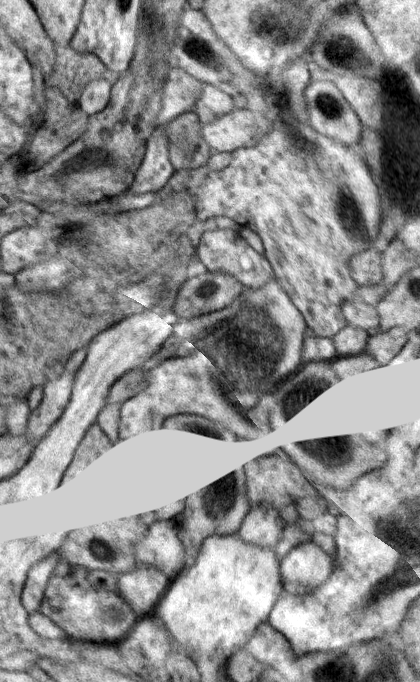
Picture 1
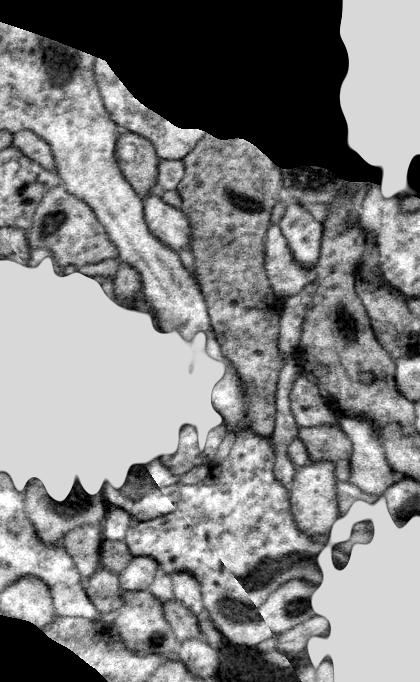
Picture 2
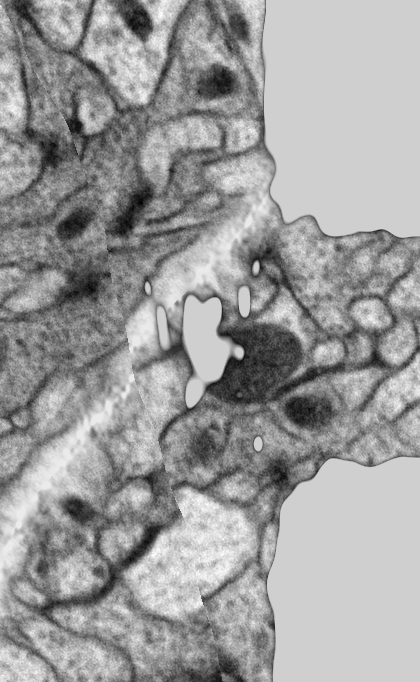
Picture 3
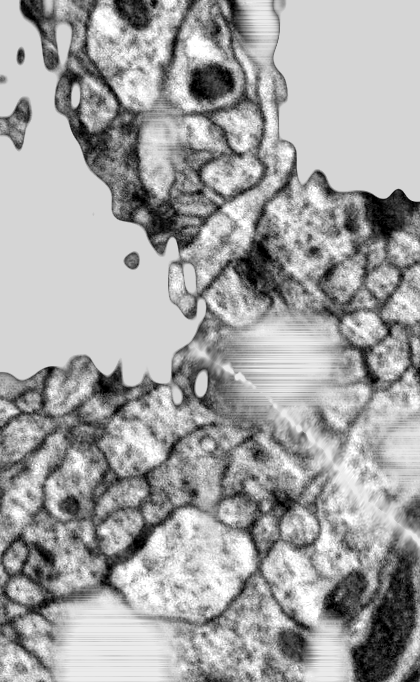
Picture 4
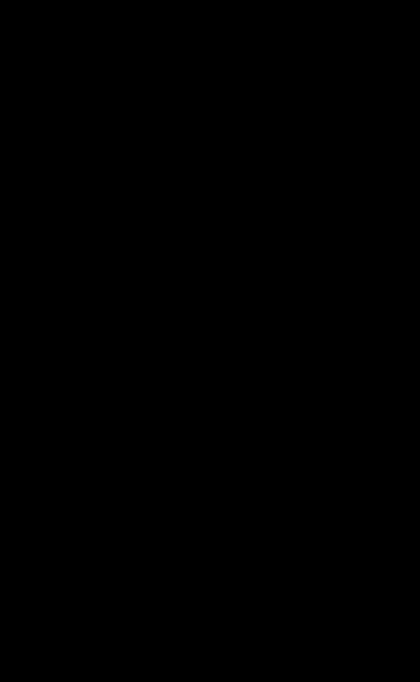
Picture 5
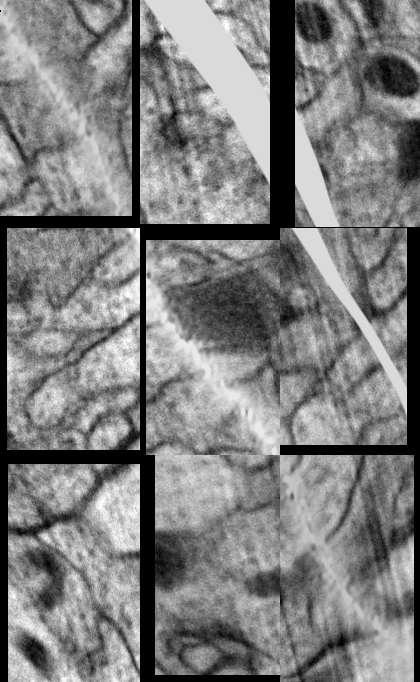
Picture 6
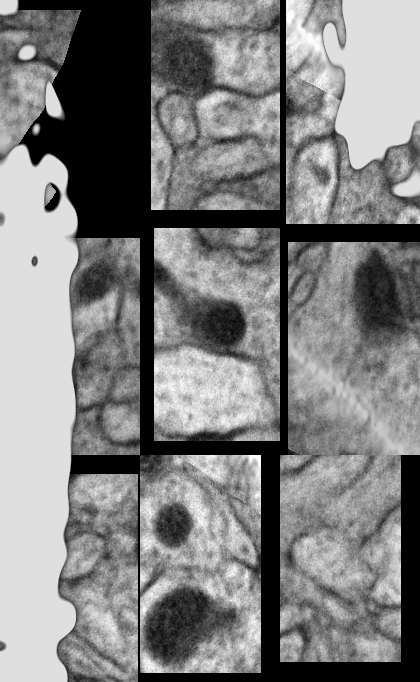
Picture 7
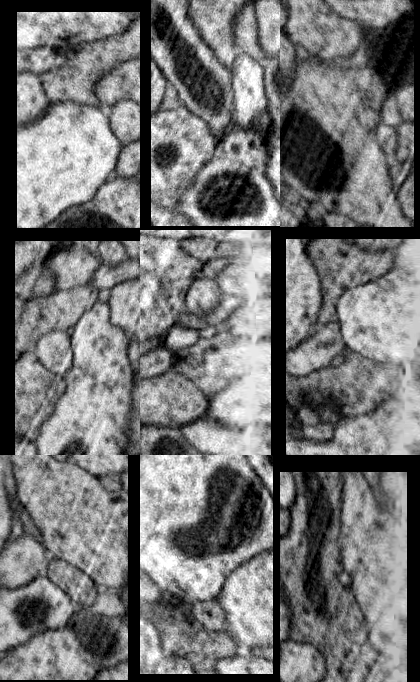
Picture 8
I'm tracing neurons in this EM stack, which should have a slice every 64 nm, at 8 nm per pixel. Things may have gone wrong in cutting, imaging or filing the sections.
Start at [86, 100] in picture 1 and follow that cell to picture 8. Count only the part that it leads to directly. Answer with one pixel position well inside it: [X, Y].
[369, 548]

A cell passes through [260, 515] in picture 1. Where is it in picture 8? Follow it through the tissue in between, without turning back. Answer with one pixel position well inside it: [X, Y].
[130, 123]

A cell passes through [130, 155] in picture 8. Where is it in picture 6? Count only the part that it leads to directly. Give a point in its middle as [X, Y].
[265, 488]

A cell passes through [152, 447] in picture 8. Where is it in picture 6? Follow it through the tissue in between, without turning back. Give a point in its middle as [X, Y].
[68, 605]

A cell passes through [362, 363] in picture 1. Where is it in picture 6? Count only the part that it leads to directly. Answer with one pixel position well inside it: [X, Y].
[316, 341]

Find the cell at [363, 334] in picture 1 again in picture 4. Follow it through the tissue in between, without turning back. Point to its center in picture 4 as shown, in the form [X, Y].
[349, 368]

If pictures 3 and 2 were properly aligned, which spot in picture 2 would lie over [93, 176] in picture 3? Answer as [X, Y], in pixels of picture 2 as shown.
[357, 352]

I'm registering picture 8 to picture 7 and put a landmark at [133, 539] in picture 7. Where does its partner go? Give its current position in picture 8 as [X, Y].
[173, 340]

